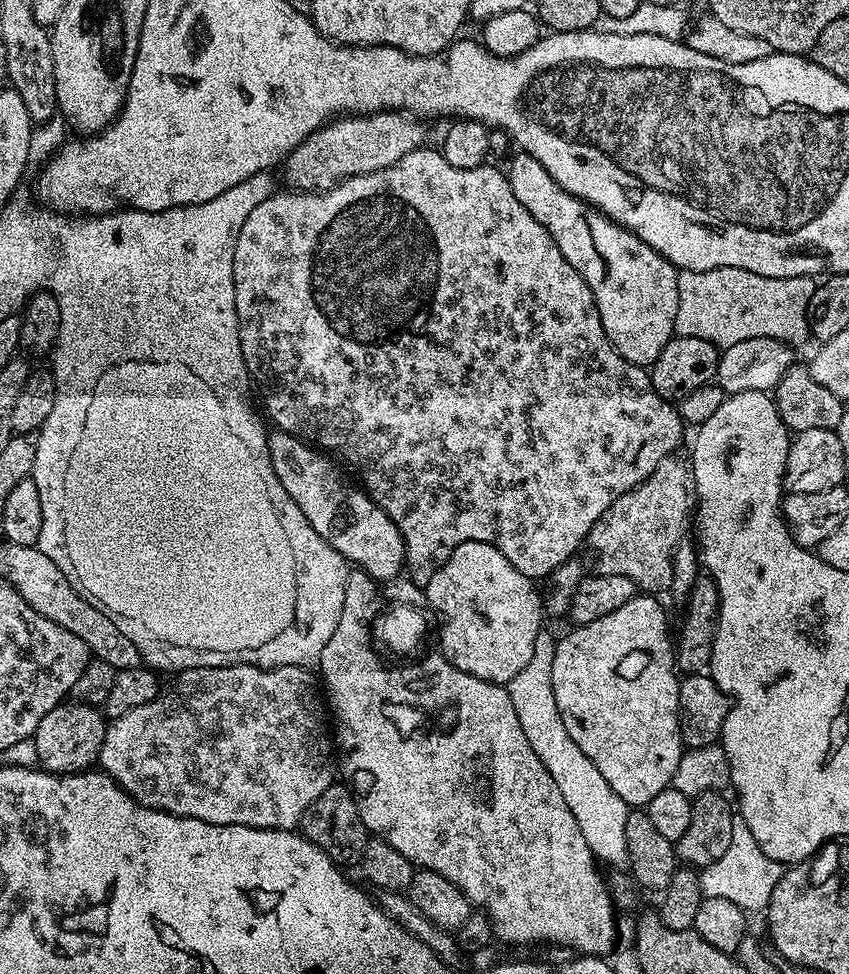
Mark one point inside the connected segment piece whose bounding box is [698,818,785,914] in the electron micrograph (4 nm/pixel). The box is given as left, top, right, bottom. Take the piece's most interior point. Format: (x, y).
(744, 875)

